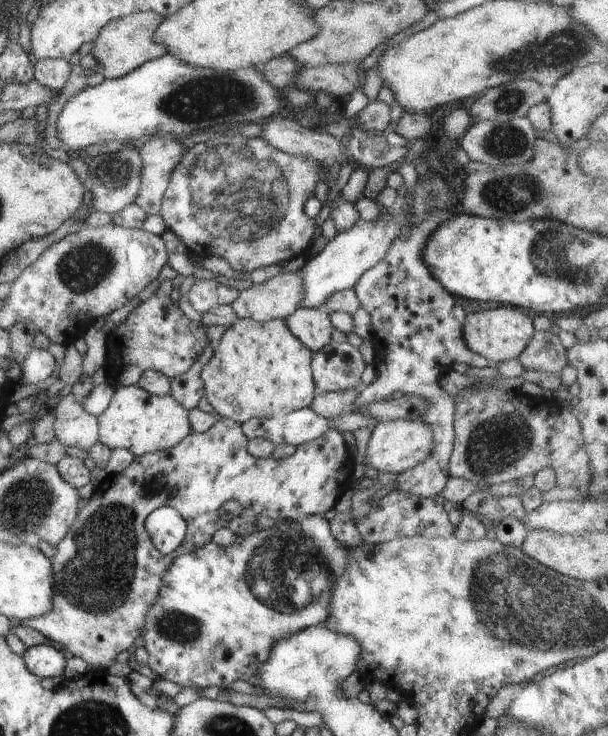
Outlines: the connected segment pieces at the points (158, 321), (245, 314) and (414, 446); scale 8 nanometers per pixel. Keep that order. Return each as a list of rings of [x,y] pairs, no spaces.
[[[163,280],[155,293],[137,304],[127,318],[106,336],[106,360],[104,361],[106,383],[117,387],[135,385],[145,370],[152,369],[170,380],[185,373],[201,355],[208,344],[204,326],[191,322],[169,298],[171,280]]]
[[[300,270],[282,272],[260,284],[238,292],[229,306],[238,319],[267,321],[285,319],[302,300]]]
[[[392,419],[377,422],[371,429],[371,435],[365,448],[365,466],[377,472],[399,475],[419,462],[422,462],[431,449],[431,430],[425,424],[415,420]]]

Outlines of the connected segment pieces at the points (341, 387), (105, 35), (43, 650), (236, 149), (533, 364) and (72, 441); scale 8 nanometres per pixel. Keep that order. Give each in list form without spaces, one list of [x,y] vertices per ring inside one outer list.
[[[330,341],[317,350],[310,363],[316,395],[353,389],[360,383],[365,364],[351,344]]]
[[[140,11],[127,17],[109,20],[92,41],[91,51],[104,79],[120,78],[146,61],[163,55],[165,48],[151,41],[152,33],[163,20],[159,14],[150,11]]]
[[[46,643],[27,647],[22,656],[26,670],[29,670],[39,680],[59,677],[64,672],[66,664],[63,654]]]
[[[218,132],[206,142],[195,144],[176,163],[166,190],[163,192],[159,215],[165,228],[174,233],[189,250],[200,257],[223,258],[232,270],[245,273],[260,267],[283,264],[309,248],[315,224],[303,212],[303,204],[314,196],[315,186],[325,182],[332,186],[336,168],[321,168],[320,162],[309,156],[291,155],[272,148],[261,138],[244,138],[239,134],[220,135]]]
[[[536,332],[529,340],[517,360],[525,371],[535,370],[550,373],[560,373],[566,366],[566,350],[561,346],[559,338],[551,332]]]
[[[70,393],[60,398],[53,414],[54,438],[64,448],[77,447],[87,451],[98,442],[97,418],[89,415]]]

